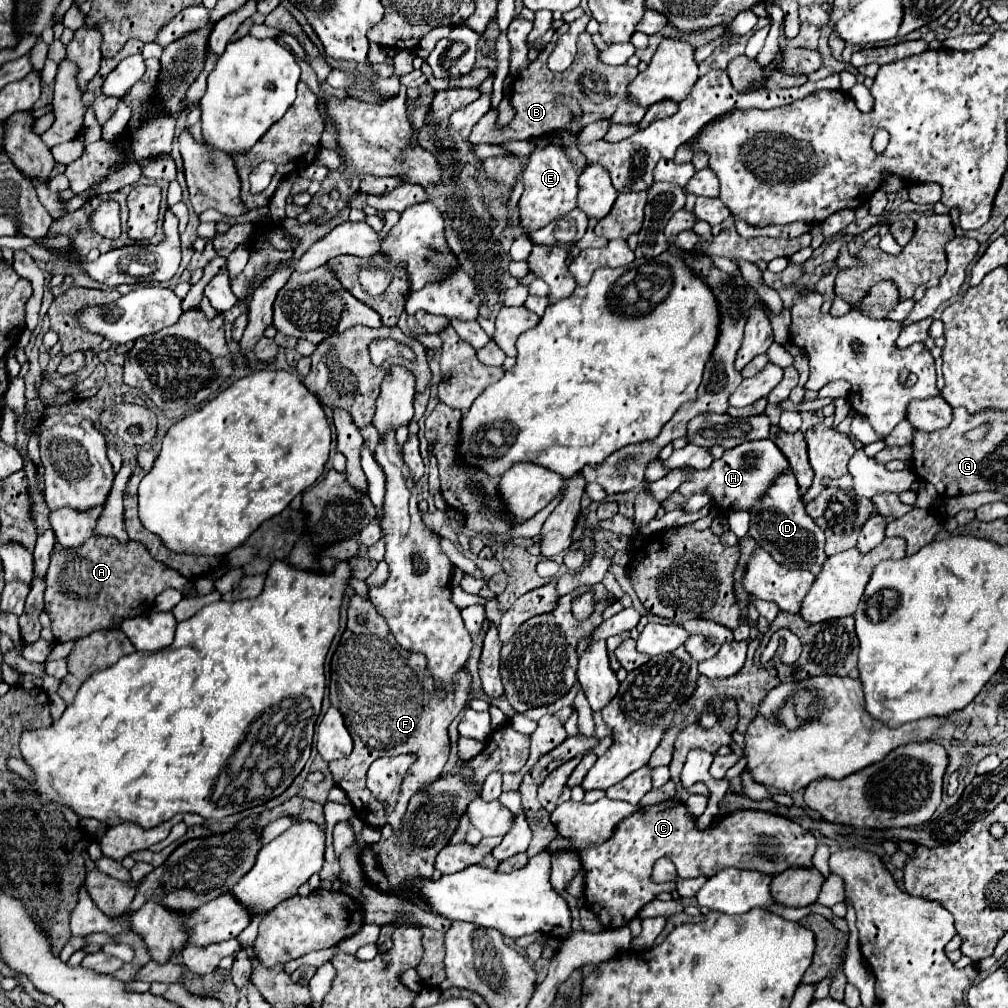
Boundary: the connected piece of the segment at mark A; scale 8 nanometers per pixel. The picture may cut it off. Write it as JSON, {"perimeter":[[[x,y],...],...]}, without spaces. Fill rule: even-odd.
{"perimeter":[[[92,535],[76,549],[64,549],[56,543],[46,573],[44,609],[50,615],[54,639],[66,643],[86,637],[92,631],[114,629],[124,619],[148,613],[156,595],[170,587],[182,591],[184,597],[199,596],[195,589],[192,594],[188,593],[194,585],[174,569],[154,561],[144,545],[134,541],[122,545],[114,537]]]}

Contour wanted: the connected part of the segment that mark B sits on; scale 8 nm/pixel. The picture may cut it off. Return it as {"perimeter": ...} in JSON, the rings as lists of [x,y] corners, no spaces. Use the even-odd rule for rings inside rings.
{"perimeter":[[[582,33],[578,37],[578,53],[574,63],[564,71],[564,73],[552,73],[546,67],[546,59],[554,49],[554,41],[552,39],[538,55],[538,59],[534,63],[530,63],[516,79],[514,87],[512,87],[512,95],[510,95],[510,105],[516,111],[514,119],[500,127],[498,125],[498,111],[490,109],[482,121],[472,129],[468,141],[472,145],[502,145],[508,141],[522,141],[522,139],[530,139],[530,137],[542,137],[550,133],[568,130],[573,134],[578,134],[588,123],[594,123],[598,119],[608,119],[612,117],[612,113],[616,111],[616,105],[620,101],[624,101],[626,97],[626,87],[628,83],[638,75],[636,67],[630,65],[618,65],[618,67],[610,67],[600,63],[598,59],[598,49],[594,47],[592,39],[588,33]],[[558,95],[569,95],[574,97],[582,109],[582,118],[580,121],[574,120],[570,109],[563,103],[556,101]]]}

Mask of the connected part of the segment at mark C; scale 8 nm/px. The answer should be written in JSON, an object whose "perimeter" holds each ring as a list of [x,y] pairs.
{"perimeter":[[[670,799],[652,807],[642,807],[626,817],[606,843],[594,845],[578,853],[578,857],[586,871],[586,905],[598,911],[604,927],[616,929],[632,921],[658,893],[672,893],[676,889],[676,881],[652,881],[652,867],[660,857],[672,859],[680,879],[698,875],[712,877],[724,867],[750,869],[774,877],[790,867],[812,867],[814,851],[816,837],[790,819],[764,811],[734,811],[718,817],[714,827],[710,825],[706,831],[698,831],[696,819],[686,811],[686,805]]]}

